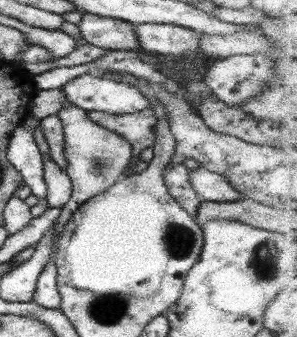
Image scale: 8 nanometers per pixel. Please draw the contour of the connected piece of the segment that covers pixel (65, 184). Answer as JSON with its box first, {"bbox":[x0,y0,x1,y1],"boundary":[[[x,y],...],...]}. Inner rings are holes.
{"bbox":[42,153,70,208],"boundary":[[[48,153],[42,156],[42,159],[47,208],[59,208],[70,198],[69,176],[64,169],[55,164]]]}

